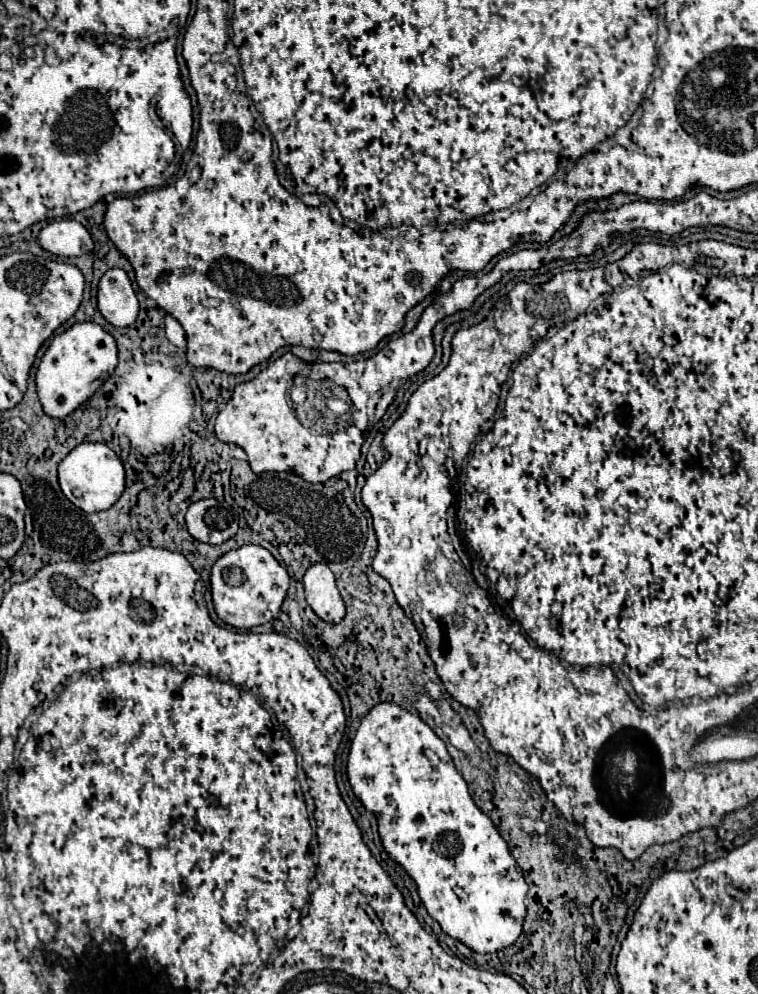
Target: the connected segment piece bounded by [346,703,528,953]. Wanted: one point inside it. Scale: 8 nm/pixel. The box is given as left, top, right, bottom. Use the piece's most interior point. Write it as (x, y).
(467, 879)

